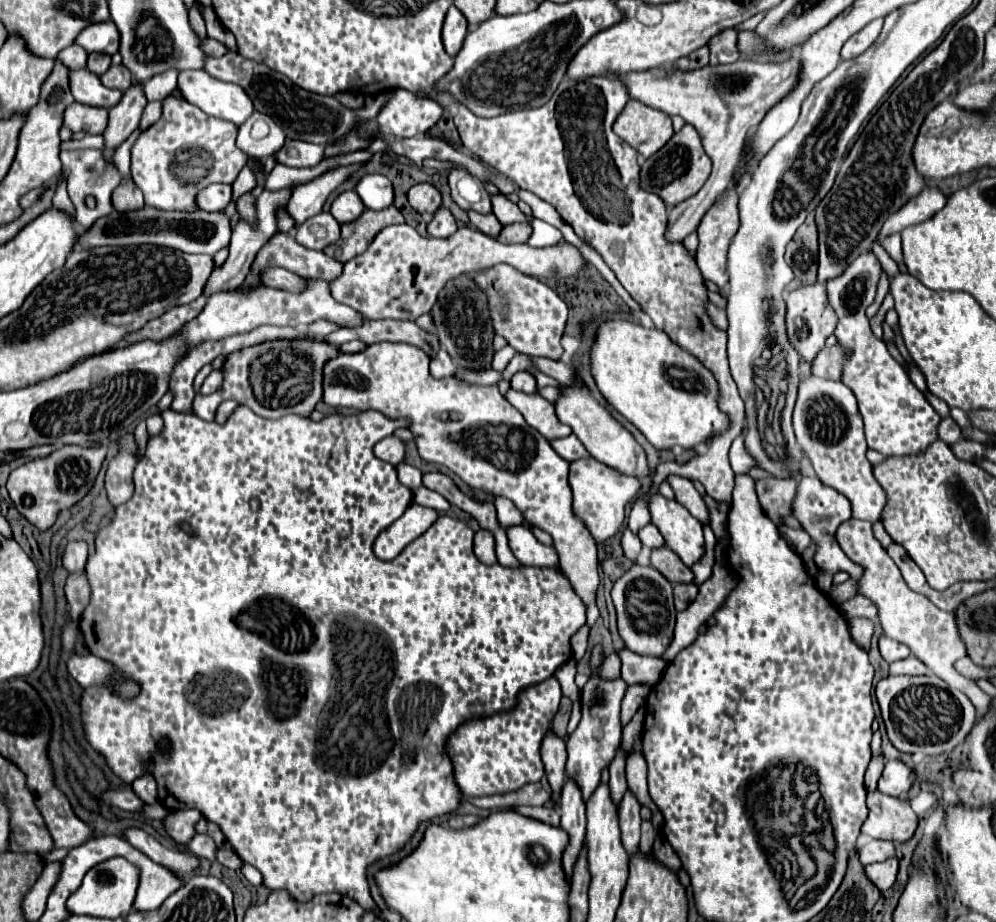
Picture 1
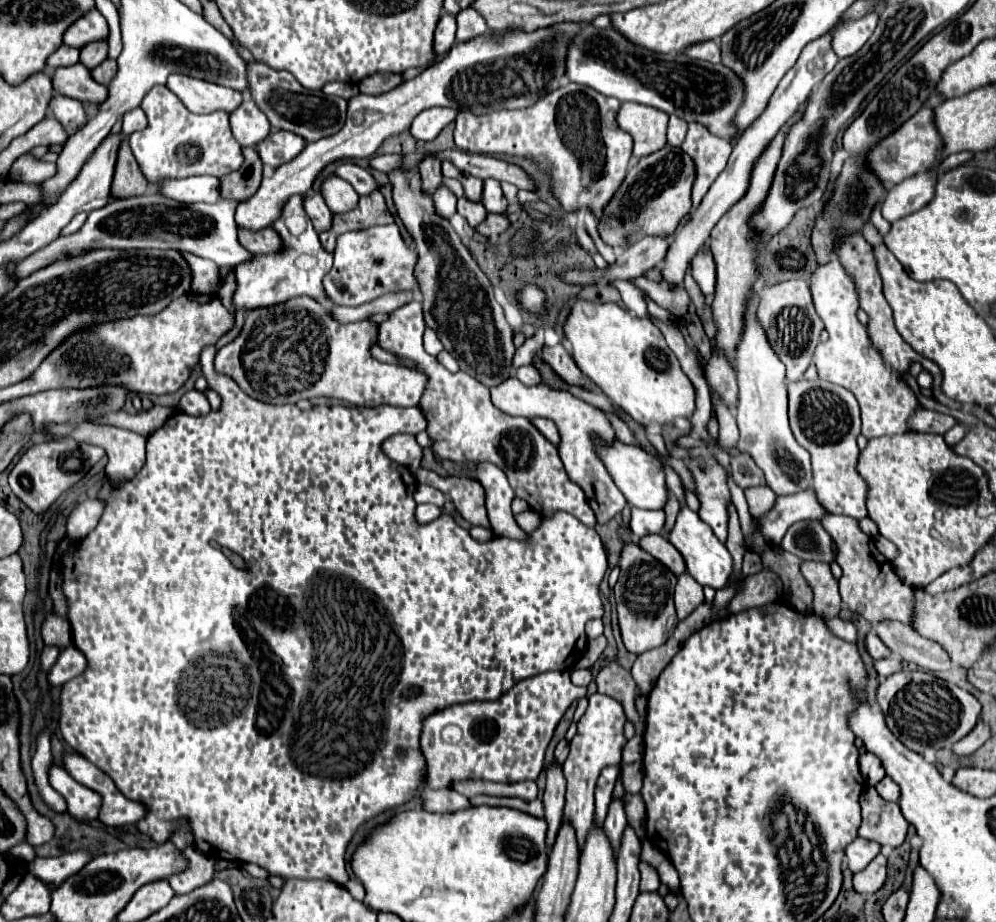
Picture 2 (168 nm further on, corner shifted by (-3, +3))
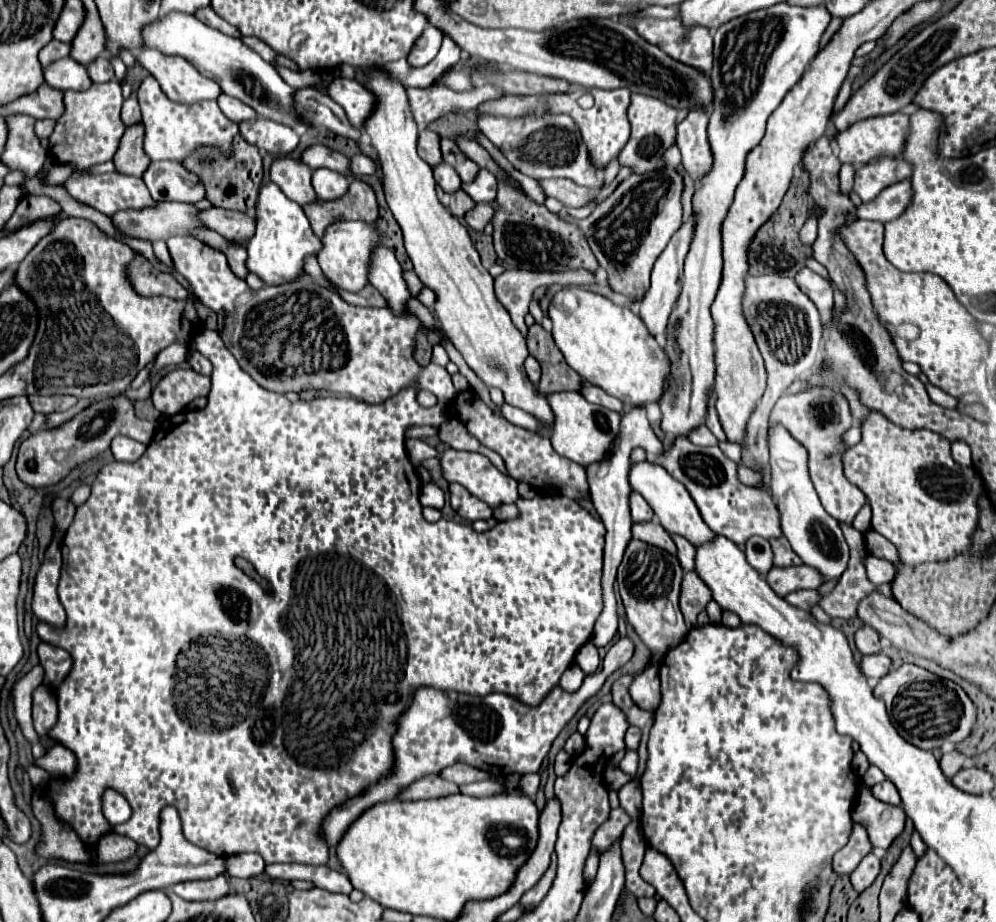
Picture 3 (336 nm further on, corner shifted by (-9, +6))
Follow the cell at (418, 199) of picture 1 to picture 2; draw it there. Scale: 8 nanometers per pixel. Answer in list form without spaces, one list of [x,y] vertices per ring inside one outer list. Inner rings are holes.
[[[426,157],[420,163],[420,175],[422,175],[422,191],[432,195],[440,185],[442,185],[442,171],[440,171],[440,161],[434,157]]]

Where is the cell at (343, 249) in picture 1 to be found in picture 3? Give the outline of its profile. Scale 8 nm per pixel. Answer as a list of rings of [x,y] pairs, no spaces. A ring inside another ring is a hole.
[[[350,180],[348,192],[336,200],[314,200],[304,204],[304,214],[310,220],[312,232],[322,236],[322,230],[330,222],[338,220],[362,220],[372,224],[378,218],[378,204],[372,188],[362,180]]]

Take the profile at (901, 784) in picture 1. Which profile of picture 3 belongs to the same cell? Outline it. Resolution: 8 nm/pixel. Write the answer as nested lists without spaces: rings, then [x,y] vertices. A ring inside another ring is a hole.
[[[884,780],[880,784],[874,784],[872,786],[872,796],[878,798],[880,802],[886,802],[886,804],[892,804],[892,806],[900,806],[900,796],[898,796],[898,790],[892,782]]]

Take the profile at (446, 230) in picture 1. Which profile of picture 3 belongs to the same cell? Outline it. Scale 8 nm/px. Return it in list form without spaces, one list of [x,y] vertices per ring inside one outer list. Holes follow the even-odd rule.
[[[440,162],[436,166],[432,166],[432,172],[434,172],[434,180],[436,184],[446,192],[446,194],[452,194],[452,190],[458,190],[462,180],[458,178],[458,172],[446,164],[446,162]]]

